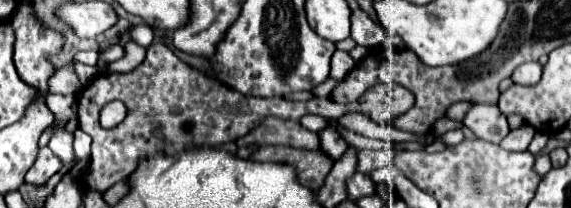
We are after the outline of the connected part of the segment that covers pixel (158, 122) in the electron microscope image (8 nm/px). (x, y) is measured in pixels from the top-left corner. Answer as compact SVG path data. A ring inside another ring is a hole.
M153 43L147 47L145 61L129 73L103 73L95 77L81 93L77 93L77 121L91 139L91 159L89 171L81 175L81 183L89 191L105 191L115 183L123 181L135 167L141 157L151 153L175 153L183 147L207 143L223 145L243 137L253 129L265 115L277 115L285 119L299 121L307 113L321 117L339 119L347 111L359 111L373 119L375 123L391 123L393 117L405 113L413 107L413 93L405 87L395 85L375 85L371 87L361 101L353 105L339 105L329 101L329 97L313 97L309 101L287 101L283 97L249 97L231 87L225 87L217 79L211 79L203 71L183 63L175 57L163 43ZM109 101L121 101L127 107L127 117L113 129L103 129L99 125L99 111ZM153 111L153 123L151 123Z

